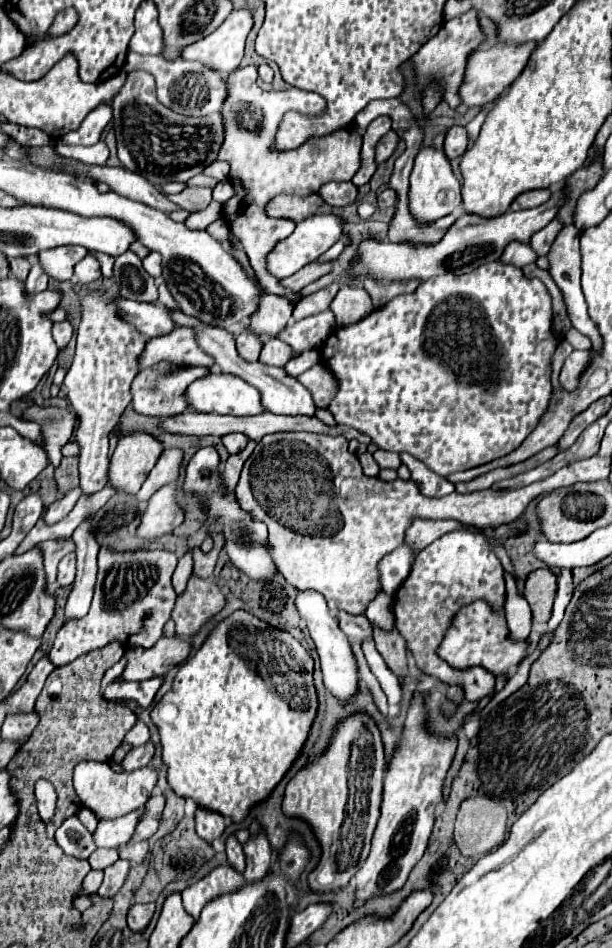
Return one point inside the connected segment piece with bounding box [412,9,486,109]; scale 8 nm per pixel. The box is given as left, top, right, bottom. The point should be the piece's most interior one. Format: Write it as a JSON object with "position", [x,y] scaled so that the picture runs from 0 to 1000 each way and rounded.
{"position":[725,60]}

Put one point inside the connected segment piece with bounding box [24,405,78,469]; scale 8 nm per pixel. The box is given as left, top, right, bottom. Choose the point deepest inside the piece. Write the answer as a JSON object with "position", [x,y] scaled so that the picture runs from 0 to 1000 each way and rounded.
{"position":[93,447]}

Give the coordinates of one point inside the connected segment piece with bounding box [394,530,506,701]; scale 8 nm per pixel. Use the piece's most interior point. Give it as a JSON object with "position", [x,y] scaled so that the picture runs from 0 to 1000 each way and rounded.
{"position":[750,599]}

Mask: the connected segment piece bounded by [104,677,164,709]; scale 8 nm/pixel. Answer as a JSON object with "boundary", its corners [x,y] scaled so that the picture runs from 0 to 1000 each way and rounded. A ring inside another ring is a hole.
{"boundary":[[[252,714],[245,718],[225,719],[185,718],[173,725],[170,735],[173,737],[219,737],[225,739],[229,748],[242,748],[265,720],[268,720],[268,714]]]}

